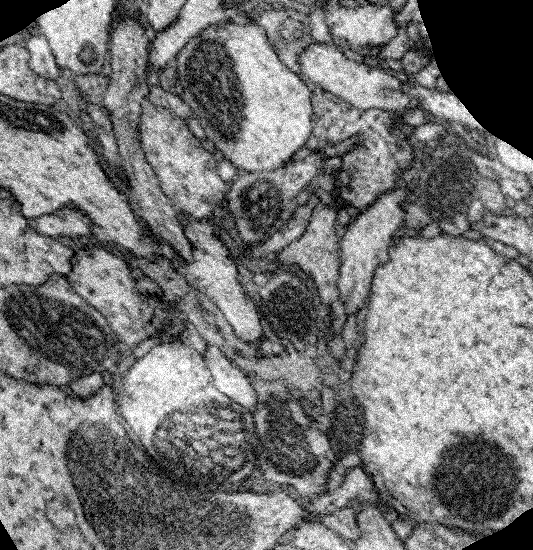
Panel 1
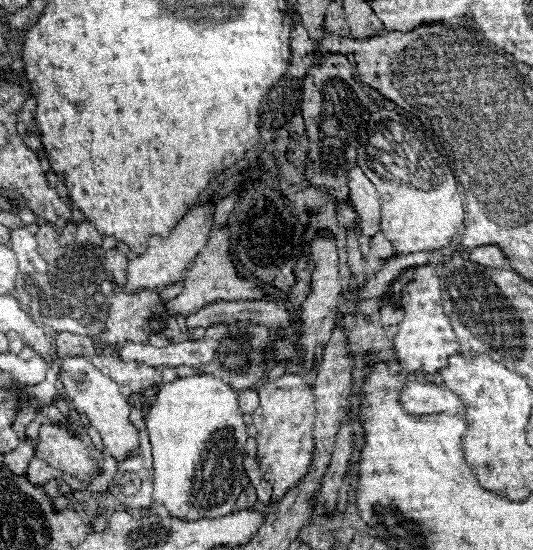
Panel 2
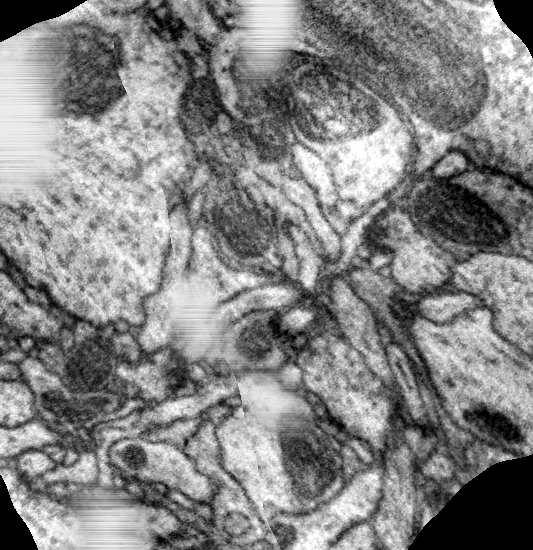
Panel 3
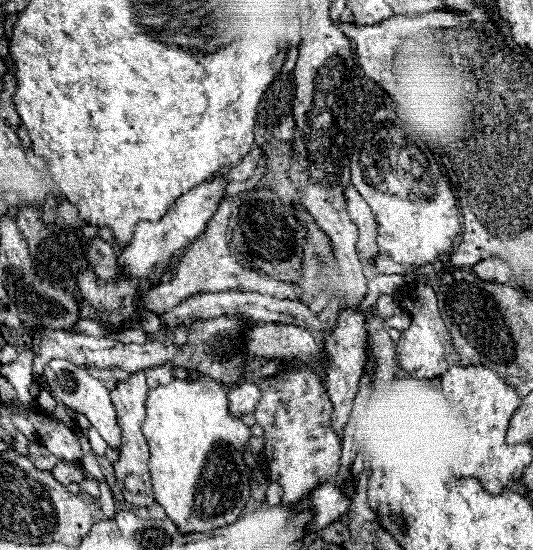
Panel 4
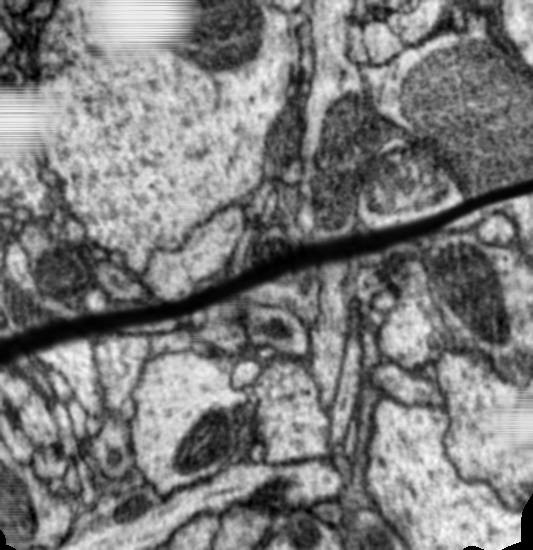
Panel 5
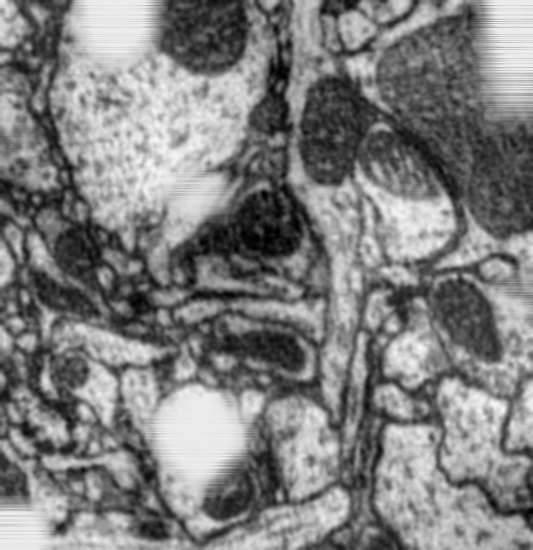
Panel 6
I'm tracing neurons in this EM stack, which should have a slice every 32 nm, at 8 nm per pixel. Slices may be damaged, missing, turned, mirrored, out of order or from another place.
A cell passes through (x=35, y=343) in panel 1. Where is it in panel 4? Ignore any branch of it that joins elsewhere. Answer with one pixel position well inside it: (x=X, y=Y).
(x=498, y=326)

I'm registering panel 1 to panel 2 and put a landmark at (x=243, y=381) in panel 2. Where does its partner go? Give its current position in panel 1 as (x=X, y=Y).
(x=242, y=184)

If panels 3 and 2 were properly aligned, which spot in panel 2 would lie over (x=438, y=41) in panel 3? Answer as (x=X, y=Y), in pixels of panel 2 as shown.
(x=513, y=141)

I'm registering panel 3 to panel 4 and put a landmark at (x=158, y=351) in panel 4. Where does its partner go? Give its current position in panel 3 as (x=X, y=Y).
(x=212, y=390)

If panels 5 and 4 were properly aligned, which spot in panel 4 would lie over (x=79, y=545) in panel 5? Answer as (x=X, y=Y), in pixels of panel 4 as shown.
(x=98, y=549)

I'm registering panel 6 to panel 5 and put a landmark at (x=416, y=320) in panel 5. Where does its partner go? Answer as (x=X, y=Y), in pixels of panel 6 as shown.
(x=417, y=344)

